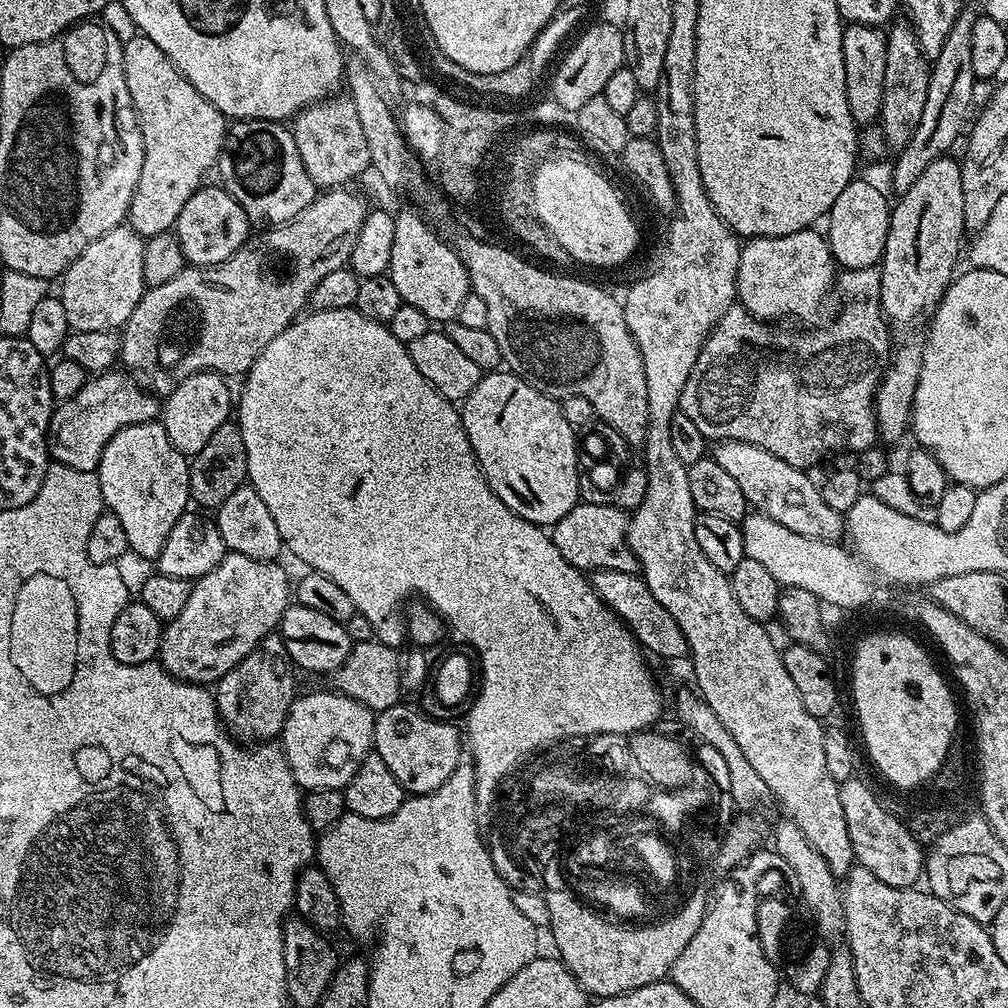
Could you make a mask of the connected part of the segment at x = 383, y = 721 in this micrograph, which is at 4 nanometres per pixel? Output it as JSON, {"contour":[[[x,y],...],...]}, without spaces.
{"contour":[[[401,702],[376,716],[372,743],[375,755],[386,762],[390,774],[398,778],[405,793],[421,796],[438,790],[462,763],[462,732],[452,722],[435,719],[420,710],[415,712],[406,704]]]}

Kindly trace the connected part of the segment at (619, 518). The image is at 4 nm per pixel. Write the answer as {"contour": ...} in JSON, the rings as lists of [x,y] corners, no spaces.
{"contour":[[[577,502],[557,524],[551,525],[550,535],[554,546],[570,566],[580,569],[585,574],[602,570],[622,570],[636,572],[636,556],[628,545],[629,513],[613,504],[585,504]]]}

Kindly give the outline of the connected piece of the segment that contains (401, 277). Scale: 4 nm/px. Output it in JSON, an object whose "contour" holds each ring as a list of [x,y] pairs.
{"contour":[[[407,207],[402,209],[401,212],[397,211],[395,213],[394,247],[390,250],[390,266],[386,274],[394,282],[401,301],[410,306],[415,306],[417,310],[422,310],[422,314],[426,314],[429,322],[436,322],[436,320],[440,320],[439,322],[455,321],[458,314],[458,306],[462,306],[462,298],[466,298],[470,291],[466,266],[460,261],[460,255],[456,253],[455,247],[449,241],[447,244],[427,224],[429,221],[415,207]]]}

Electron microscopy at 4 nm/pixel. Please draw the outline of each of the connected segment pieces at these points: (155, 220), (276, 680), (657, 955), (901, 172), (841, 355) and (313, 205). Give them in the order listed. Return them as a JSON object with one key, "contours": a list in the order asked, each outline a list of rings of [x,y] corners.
{"contours":[[[[137,34],[134,38],[123,41],[122,62],[126,74],[126,86],[130,90],[132,105],[140,123],[144,157],[142,158],[142,174],[138,174],[138,186],[132,195],[126,217],[127,227],[135,230],[142,237],[162,234],[175,229],[178,214],[182,214],[182,206],[186,206],[190,194],[194,194],[205,183],[204,175],[217,167],[220,152],[224,149],[226,135],[226,117],[217,110],[194,86],[190,86],[187,78],[175,68],[158,50],[150,38]]],[[[273,634],[262,638],[259,646],[250,650],[250,654],[246,654],[246,658],[242,658],[242,662],[234,666],[234,670],[230,670],[223,678],[216,681],[214,685],[216,708],[220,712],[220,719],[224,721],[224,727],[237,741],[272,742],[279,737],[286,722],[286,714],[298,695],[295,674],[297,675],[292,659],[290,654],[286,654],[286,646],[282,638],[279,634]]],[[[552,892],[552,896],[543,898],[546,910],[550,910],[548,928],[560,951],[557,952],[559,959],[563,960],[570,974],[578,978],[592,998],[621,996],[624,992],[632,992],[665,979],[671,973],[674,962],[678,962],[678,954],[682,954],[690,938],[698,934],[698,926],[702,926],[702,918],[710,903],[710,896],[696,896],[696,900],[684,908],[684,916],[676,916],[676,920],[643,926],[621,926],[588,916],[588,912],[584,912],[584,908],[580,908],[572,896],[564,896],[564,892]]],[[[964,10],[954,22],[941,53],[931,61],[930,90],[926,90],[926,110],[922,110],[922,122],[918,122],[914,138],[910,138],[910,142],[906,142],[904,149],[895,157],[896,165],[892,168],[892,188],[896,194],[910,190],[930,162],[951,153],[952,143],[959,138],[960,131],[962,136],[969,123],[968,111],[973,111],[972,95],[978,81],[971,66],[971,31],[977,19],[977,13]]],[[[863,268],[862,270],[844,270],[838,276],[838,288],[844,291],[844,309],[836,316],[833,324],[820,328],[817,332],[787,332],[784,326],[777,326],[772,322],[757,320],[751,316],[739,302],[732,305],[726,314],[714,326],[714,330],[706,338],[702,350],[698,354],[698,362],[694,362],[694,370],[690,370],[690,378],[686,378],[686,386],[682,390],[679,411],[701,432],[709,436],[712,442],[722,440],[737,440],[743,444],[762,446],[762,450],[770,450],[782,462],[786,462],[795,468],[812,470],[819,460],[827,458],[831,452],[853,452],[859,454],[873,447],[877,443],[876,430],[876,388],[884,378],[884,372],[888,368],[888,361],[892,358],[894,336],[888,327],[888,321],[884,319],[884,313],[880,310],[880,269]]],[[[344,186],[321,191],[316,199],[310,202],[310,206],[306,206],[306,210],[302,210],[302,214],[298,214],[290,223],[283,226],[272,226],[265,231],[268,233],[264,236],[264,248],[268,252],[273,252],[276,256],[285,256],[288,259],[288,277],[267,276],[264,273],[263,258],[256,253],[256,248],[252,245],[252,242],[245,242],[233,256],[226,258],[226,262],[203,266],[186,266],[174,278],[170,278],[170,282],[162,282],[162,286],[148,288],[138,302],[138,306],[134,306],[134,314],[130,314],[130,318],[125,322],[122,329],[119,359],[122,361],[123,367],[131,375],[137,377],[143,387],[160,398],[169,396],[179,383],[199,372],[217,372],[225,378],[232,378],[232,376],[240,378],[247,374],[252,368],[253,362],[258,358],[258,354],[262,354],[262,350],[266,350],[266,346],[270,346],[270,342],[274,342],[274,338],[278,338],[278,334],[282,334],[282,330],[286,330],[291,324],[295,324],[301,313],[309,307],[314,286],[318,286],[318,282],[322,282],[322,278],[326,278],[326,274],[330,274],[330,270],[338,270],[348,264],[348,259],[354,248],[354,238],[358,238],[358,230],[362,230],[362,222],[370,211],[369,205],[364,205],[364,200],[358,193],[348,191],[352,190]]]]}

